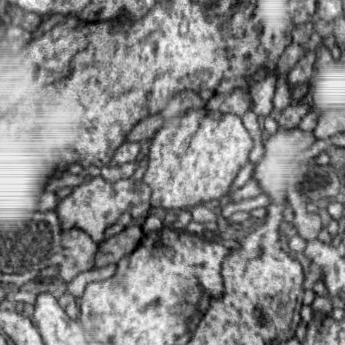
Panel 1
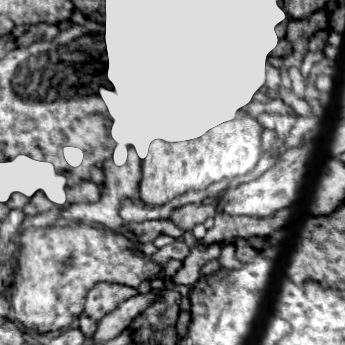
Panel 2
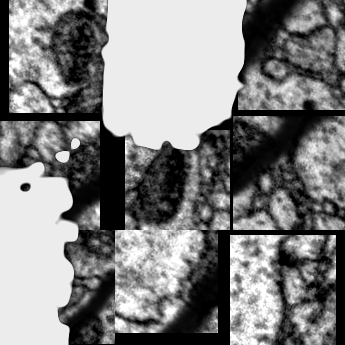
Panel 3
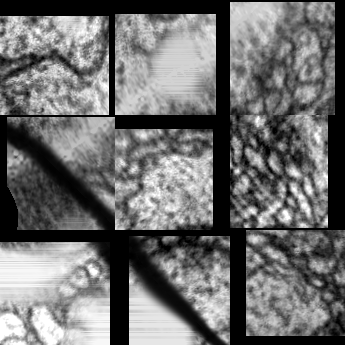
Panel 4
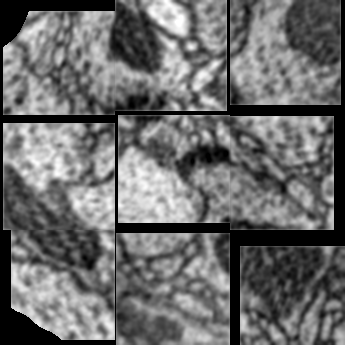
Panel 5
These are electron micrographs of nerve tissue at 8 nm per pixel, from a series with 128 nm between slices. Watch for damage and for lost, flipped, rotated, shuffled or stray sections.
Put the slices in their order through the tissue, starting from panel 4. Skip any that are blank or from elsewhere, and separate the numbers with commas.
4, 1, 2, 5, 3

